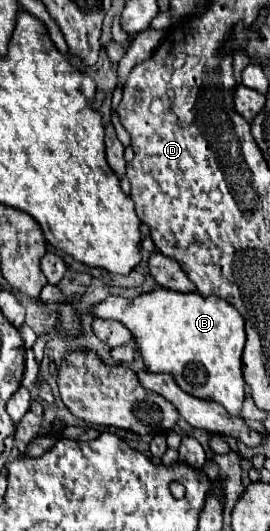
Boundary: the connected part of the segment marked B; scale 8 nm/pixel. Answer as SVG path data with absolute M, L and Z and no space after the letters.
M158 289L152 293L146 293L138 299L124 299L124 297L106 297L102 303L94 305L90 311L94 317L102 319L116 319L124 323L130 333L134 335L138 343L138 351L144 357L146 369L152 373L170 373L180 389L186 393L216 401L224 405L232 415L240 415L242 401L246 395L246 383L242 377L242 351L246 343L246 331L244 331L244 317L224 299L220 297L204 297L200 293L180 293L180 291L166 291Z

